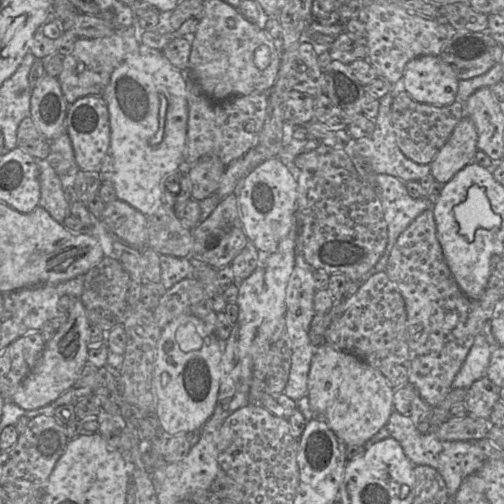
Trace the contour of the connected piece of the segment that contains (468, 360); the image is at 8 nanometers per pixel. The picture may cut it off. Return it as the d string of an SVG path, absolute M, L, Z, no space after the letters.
M479 333L455 375L451 388L468 389L476 380L486 376L493 348L486 341L484 335Z

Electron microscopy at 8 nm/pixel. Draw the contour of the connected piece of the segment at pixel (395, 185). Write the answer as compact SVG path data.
M375 174L374 187L379 195L388 229L388 243L384 252L392 251L400 234L433 203L426 197L412 198L406 185L397 177Z

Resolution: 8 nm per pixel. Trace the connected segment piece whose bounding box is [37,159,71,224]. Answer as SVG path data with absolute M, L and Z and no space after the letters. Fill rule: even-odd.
M47 159L37 160L40 170L39 206L44 208L58 223L63 224L69 213L69 196Z

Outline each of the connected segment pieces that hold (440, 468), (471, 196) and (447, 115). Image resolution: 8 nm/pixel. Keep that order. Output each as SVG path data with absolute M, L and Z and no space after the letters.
M393 410L386 424L389 436L396 439L408 459L416 465L428 465L436 469L443 477L448 493L454 500L463 480L478 472L486 461L481 448L474 441L443 441L436 437L434 432L425 434L417 430L416 424L409 415Z
M477 185L469 187L465 201L453 208L453 214L459 225L459 234L462 235L468 242L473 241L475 231L478 228L492 230L498 229L501 225L501 217L492 211L485 189Z
M405 90L401 91L391 106L392 124L401 152L415 163L430 165L457 124L466 116L464 105L460 101L443 107L422 104L413 100Z

